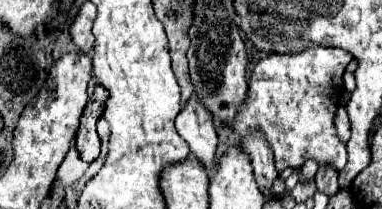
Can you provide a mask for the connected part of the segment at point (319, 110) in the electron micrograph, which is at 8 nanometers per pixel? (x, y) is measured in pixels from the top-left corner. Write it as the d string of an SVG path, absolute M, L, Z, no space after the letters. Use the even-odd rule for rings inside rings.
M313 46L299 54L269 54L257 62L249 80L249 100L245 110L233 122L233 130L243 136L253 130L261 132L275 154L275 168L301 170L307 160L317 160L319 166L345 168L347 146L333 130L333 118L343 92L343 74L353 56L341 48Z

